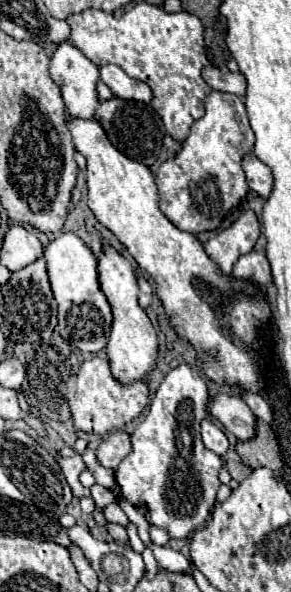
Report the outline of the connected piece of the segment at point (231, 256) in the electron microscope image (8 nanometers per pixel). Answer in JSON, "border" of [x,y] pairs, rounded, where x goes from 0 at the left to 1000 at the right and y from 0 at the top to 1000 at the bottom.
{"border":[[[835,358],[787,385],[746,392],[704,412],[704,426],[746,446],[759,463],[794,463],[801,446],[821,432],[869,422],[890,402],[890,372],[876,358]]]}

